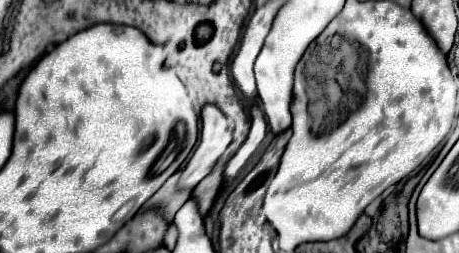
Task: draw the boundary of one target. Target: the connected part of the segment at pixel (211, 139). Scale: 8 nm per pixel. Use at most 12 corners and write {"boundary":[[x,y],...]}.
{"boundary":[[213,105],[203,107],[201,137],[179,189],[193,189],[219,161],[233,123]]}

